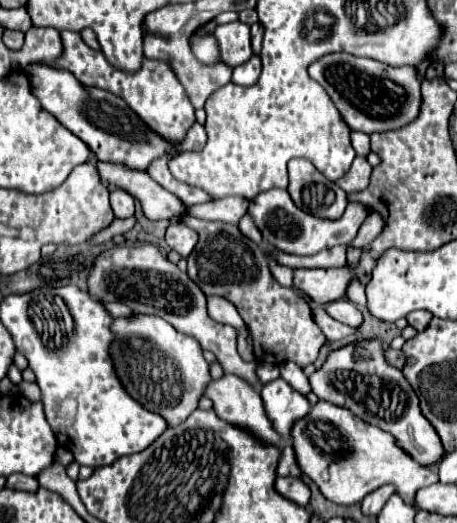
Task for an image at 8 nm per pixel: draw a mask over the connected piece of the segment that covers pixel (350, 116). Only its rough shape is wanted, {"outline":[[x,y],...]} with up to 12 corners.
{"outline":[[339,52],[307,72],[351,130],[397,130],[419,114],[413,66]]}

